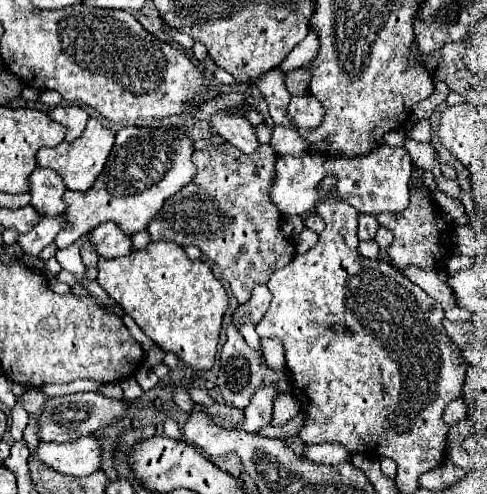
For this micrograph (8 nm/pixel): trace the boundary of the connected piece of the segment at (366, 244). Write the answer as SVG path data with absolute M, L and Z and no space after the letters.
M359 241L359 253L363 257L377 259L379 257L379 245L377 245L377 241Z

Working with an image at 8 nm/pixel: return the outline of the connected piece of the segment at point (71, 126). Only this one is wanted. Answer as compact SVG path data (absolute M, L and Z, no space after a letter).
M57 105L49 111L49 117L67 127L65 141L71 143L83 133L87 119L89 119L89 113L81 105Z

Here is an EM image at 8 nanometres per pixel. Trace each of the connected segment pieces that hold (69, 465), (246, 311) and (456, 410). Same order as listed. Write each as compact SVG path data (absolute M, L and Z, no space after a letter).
M83 437L71 443L41 443L37 449L39 461L73 477L87 477L95 473L101 465L101 455L103 447L97 437Z
M257 285L257 287L253 289L253 293L251 293L251 299L249 299L247 303L239 305L237 311L233 313L233 325L235 325L237 329L241 329L245 317L247 317L251 323L257 325L257 323L265 317L267 309L269 309L269 303L271 303L271 293L269 293L267 285Z
M463 399L451 401L451 405L447 405L447 409L443 413L443 419L447 421L447 425L453 425L453 423L457 423L463 417L465 417L465 403L463 403Z

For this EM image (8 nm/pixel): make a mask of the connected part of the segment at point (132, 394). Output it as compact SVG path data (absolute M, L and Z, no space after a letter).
M131 377L131 379L127 378L122 381L120 381L121 388L123 389L123 392L125 393L126 399L136 399L144 394L144 391L137 383L136 379L134 377Z

